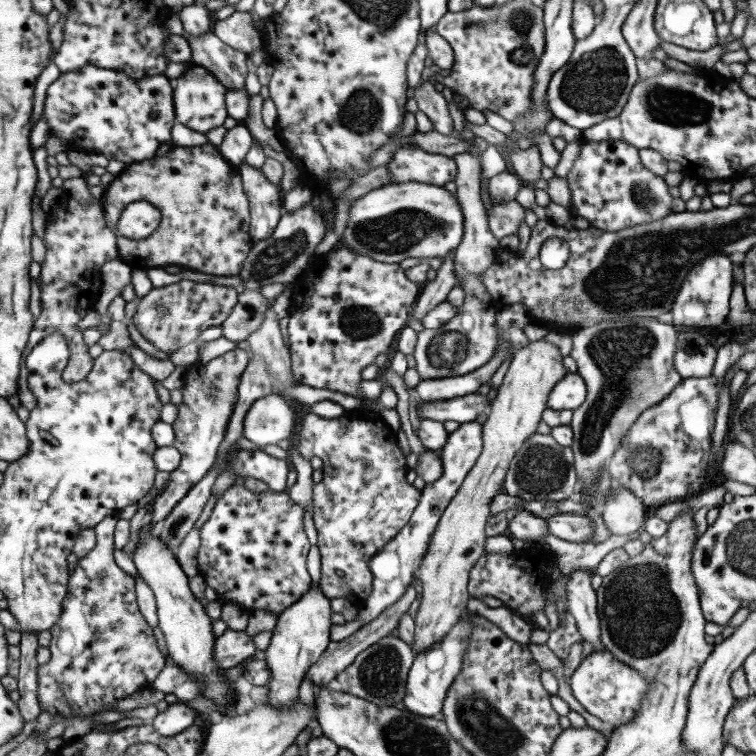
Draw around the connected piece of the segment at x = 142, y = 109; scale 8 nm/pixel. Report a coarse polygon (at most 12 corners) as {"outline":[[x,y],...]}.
{"outline":[[86,65],[50,84],[66,152],[128,166],[171,143],[173,88]]}

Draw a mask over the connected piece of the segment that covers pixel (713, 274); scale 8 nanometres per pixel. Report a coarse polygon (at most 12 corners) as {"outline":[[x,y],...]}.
{"outline":[[730,257],[692,266],[673,324],[722,327],[733,287]]}

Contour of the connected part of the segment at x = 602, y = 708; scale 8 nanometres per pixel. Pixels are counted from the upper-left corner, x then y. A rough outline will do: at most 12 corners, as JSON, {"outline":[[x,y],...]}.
{"outline":[[596,650],[570,679],[586,712],[630,722],[649,680]]}

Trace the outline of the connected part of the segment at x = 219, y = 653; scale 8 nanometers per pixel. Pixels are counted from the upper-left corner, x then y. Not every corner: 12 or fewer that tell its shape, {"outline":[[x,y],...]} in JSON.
{"outline":[[227,629],[214,644],[220,669],[257,654],[253,638]]}

